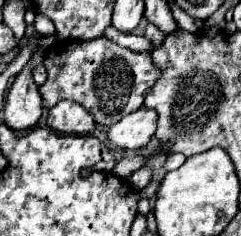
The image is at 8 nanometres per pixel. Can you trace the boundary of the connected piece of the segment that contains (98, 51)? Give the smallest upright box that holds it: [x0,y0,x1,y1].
[39,36,159,126]

